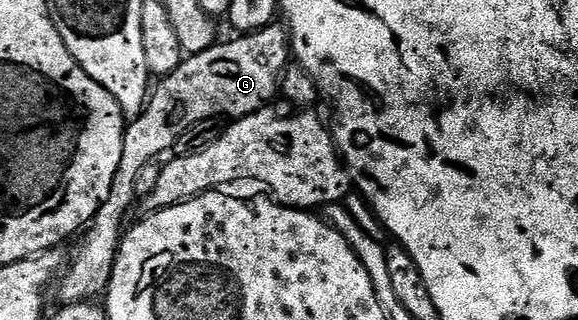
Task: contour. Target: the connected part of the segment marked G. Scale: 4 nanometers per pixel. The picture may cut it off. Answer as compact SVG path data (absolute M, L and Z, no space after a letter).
M280 25L264 26L254 34L233 36L230 42L221 40L203 52L188 55L181 66L175 68L175 72L164 75L158 81L161 83L152 87L141 115L126 125L123 156L119 160L115 180L111 180L111 192L107 192L107 200L80 235L81 243L73 258L71 254L60 275L62 303L97 300L97 297L100 299L108 291L117 250L121 246L123 227L126 225L125 217L133 202L138 201L135 176L139 176L143 164L160 159L160 154L168 155L179 136L183 136L195 124L212 118L246 118L249 114L266 109L272 103L269 101L278 97L281 81L279 72L291 62L289 31Z

